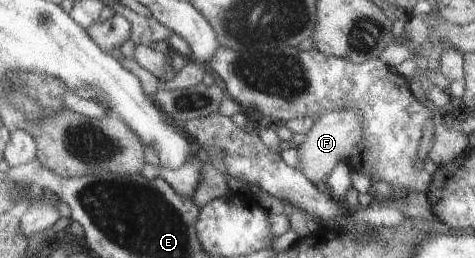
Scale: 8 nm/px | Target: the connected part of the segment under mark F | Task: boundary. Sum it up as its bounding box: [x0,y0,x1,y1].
[297,110,360,185]

